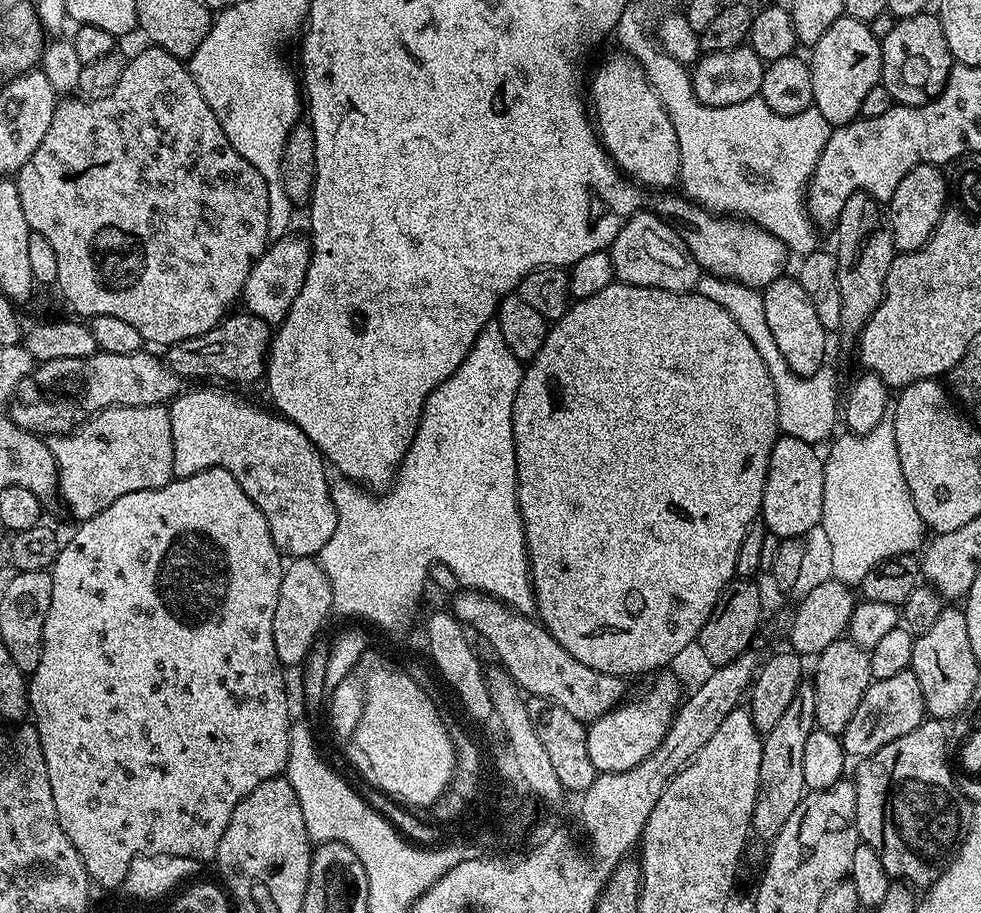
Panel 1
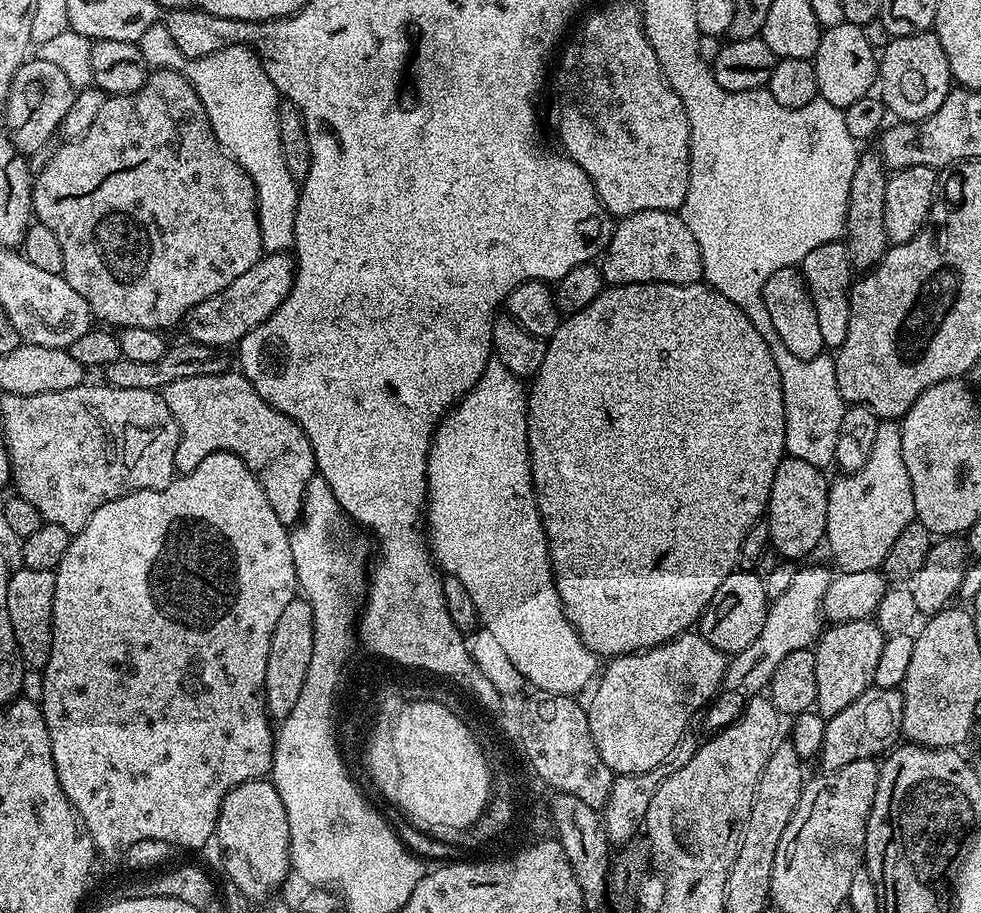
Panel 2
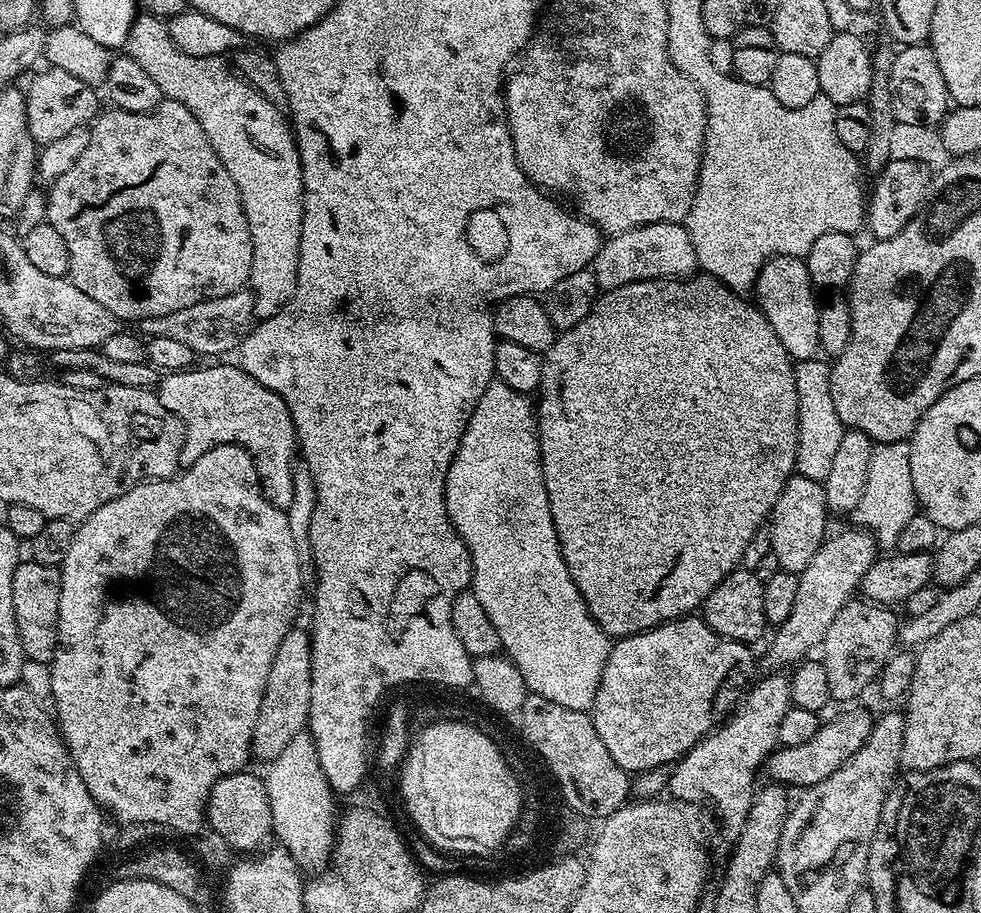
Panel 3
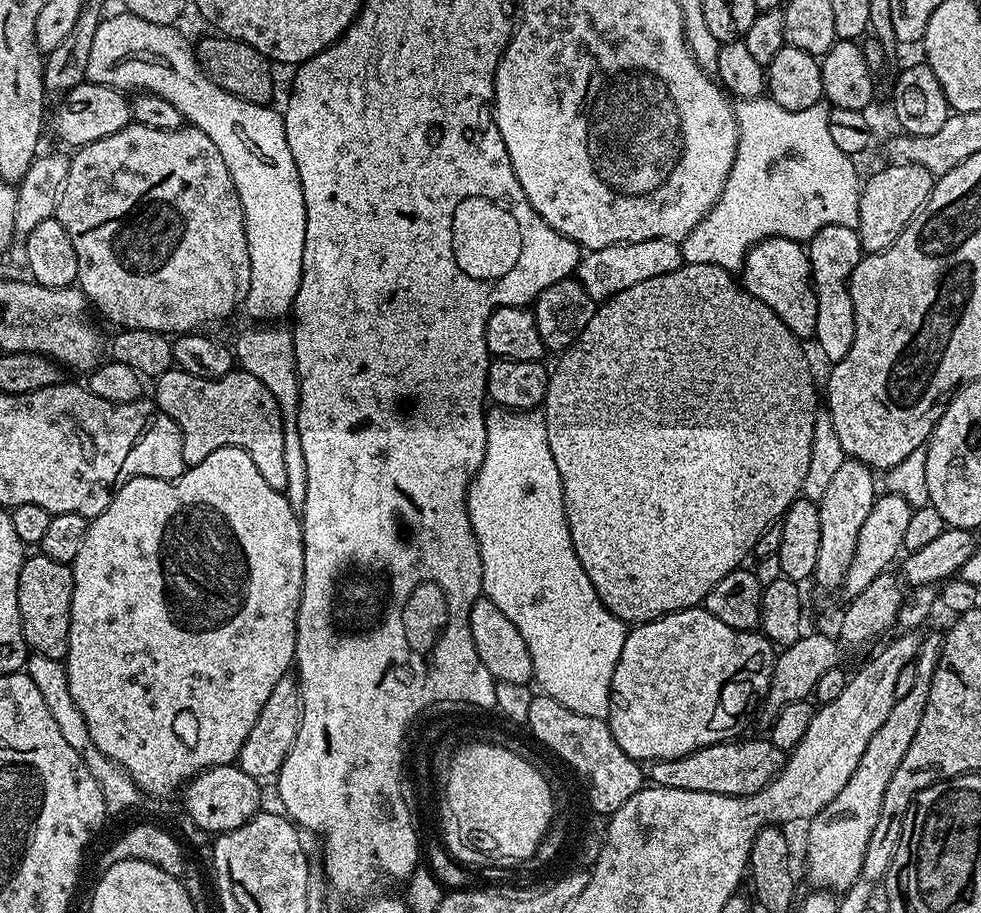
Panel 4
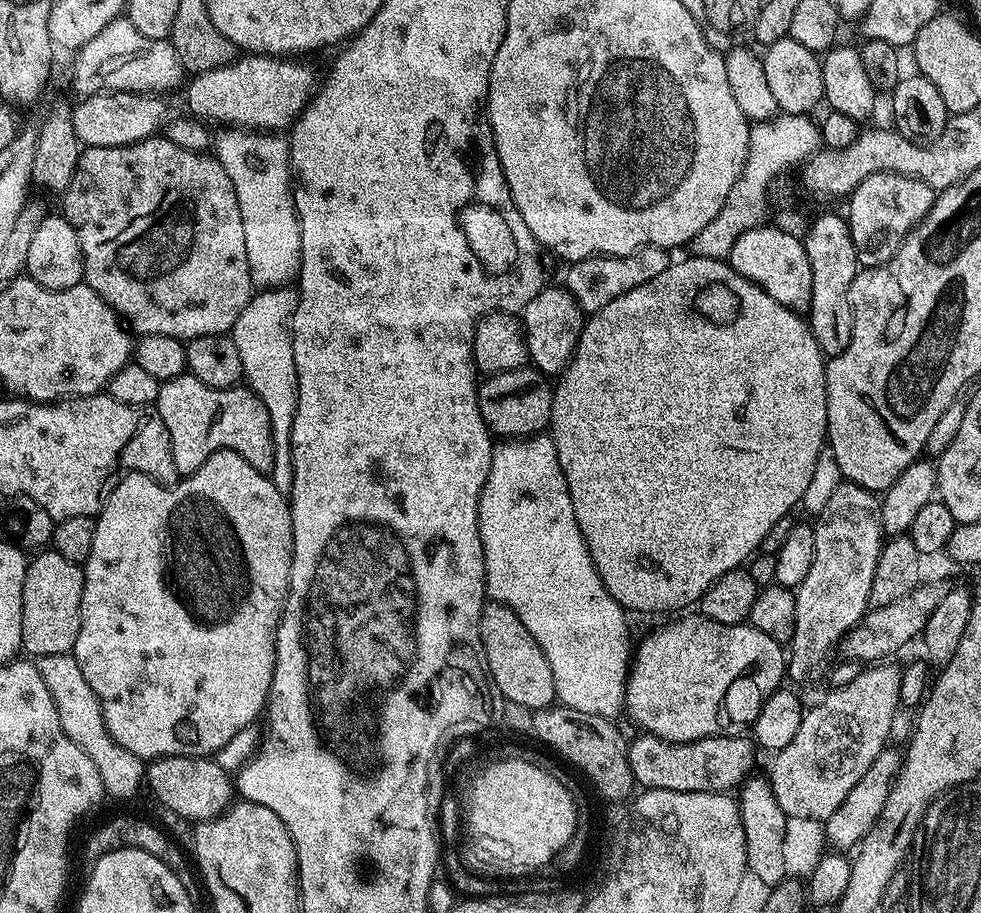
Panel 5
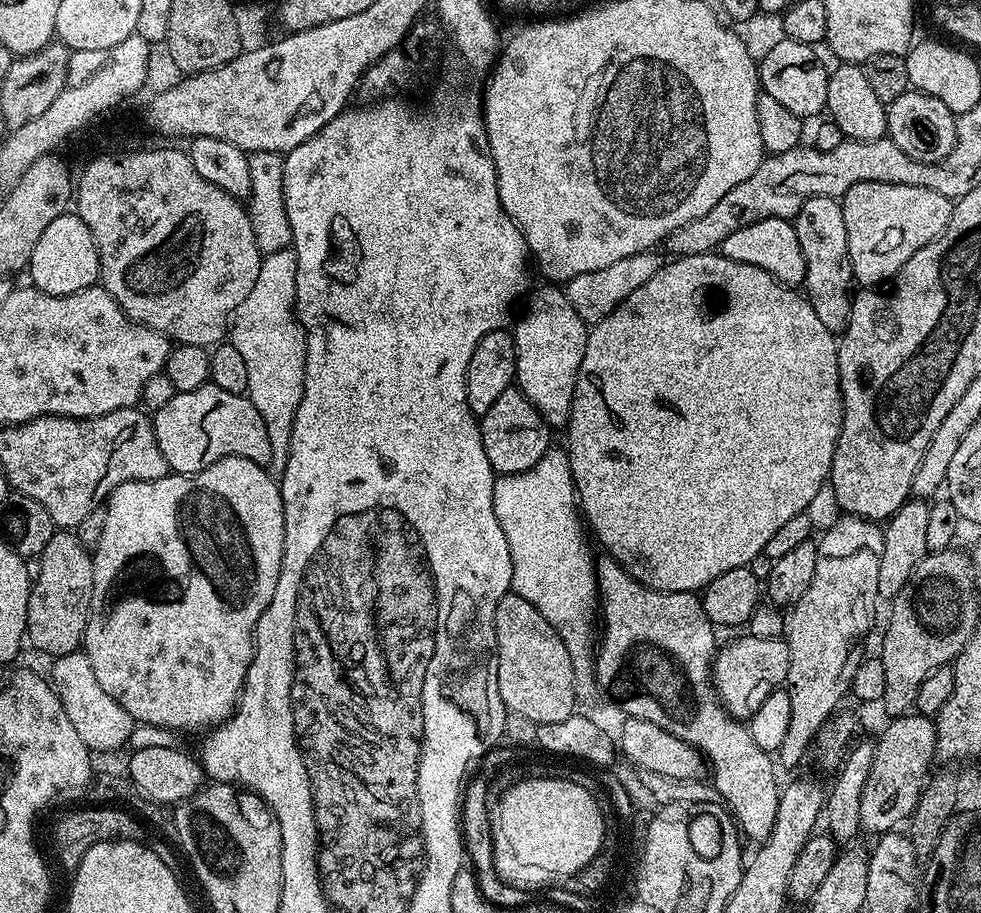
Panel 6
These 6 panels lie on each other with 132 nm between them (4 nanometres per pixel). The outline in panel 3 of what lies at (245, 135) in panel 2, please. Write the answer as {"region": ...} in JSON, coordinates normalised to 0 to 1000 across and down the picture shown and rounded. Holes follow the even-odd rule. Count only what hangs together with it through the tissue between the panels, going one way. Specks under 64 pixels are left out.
{"region":[[[145,15],[139,20],[135,34],[130,39],[128,57],[129,60],[135,61],[141,68],[141,72],[145,72],[145,77],[149,77],[149,81],[153,81],[153,85],[157,85],[157,90],[161,90],[161,99],[164,106],[186,112],[186,116],[190,116],[190,120],[194,120],[194,125],[198,125],[198,129],[202,129],[202,138],[206,138],[206,142],[210,142],[210,151],[214,151],[214,160],[218,160],[222,173],[226,173],[226,182],[230,182],[230,186],[234,186],[234,195],[239,195],[239,204],[243,204],[243,212],[247,212],[247,226],[251,230],[251,243],[255,248],[255,261],[257,262],[257,301],[255,303],[256,322],[259,326],[257,345],[262,352],[266,352],[275,348],[279,344],[283,344],[296,331],[296,326],[300,322],[302,310],[304,309],[304,287],[306,286],[306,266],[308,265],[308,239],[310,238],[310,196],[308,195],[308,182],[306,181],[306,165],[302,162],[302,151],[295,133],[292,130],[291,124],[280,119],[263,97],[257,96],[231,69],[228,71],[229,67],[225,62],[195,61],[186,56],[177,46],[177,42],[173,42],[173,33],[170,25],[162,18]]]}

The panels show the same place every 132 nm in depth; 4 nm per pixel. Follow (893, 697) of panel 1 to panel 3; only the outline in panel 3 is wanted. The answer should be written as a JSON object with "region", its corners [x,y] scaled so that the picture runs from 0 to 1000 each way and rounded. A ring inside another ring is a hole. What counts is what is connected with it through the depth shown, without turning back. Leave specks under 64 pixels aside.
{"region":[[[869,775],[849,789],[841,788],[836,798],[826,808],[826,813],[818,813],[818,817],[792,818],[781,834],[781,847],[784,855],[819,865],[838,857],[838,852],[846,852],[850,843],[854,843],[867,828],[879,821],[879,813],[887,808],[891,784],[881,775]]]}

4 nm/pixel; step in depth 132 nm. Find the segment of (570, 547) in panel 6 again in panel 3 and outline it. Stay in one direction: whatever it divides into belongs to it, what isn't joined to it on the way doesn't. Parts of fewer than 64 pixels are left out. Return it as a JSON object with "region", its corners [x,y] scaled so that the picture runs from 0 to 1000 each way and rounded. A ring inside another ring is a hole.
{"region":[[[503,415],[499,423],[487,436],[487,445],[479,453],[479,462],[469,481],[467,493],[459,506],[459,515],[455,519],[455,532],[453,533],[453,544],[455,545],[455,559],[459,572],[465,578],[473,596],[481,609],[481,637],[479,647],[491,659],[491,668],[495,668],[495,674],[499,676],[499,681],[504,681],[504,690],[508,690],[511,711],[516,715],[519,723],[532,738],[536,747],[539,759],[543,762],[561,765],[561,769],[569,769],[569,773],[577,773],[577,778],[589,778],[599,780],[603,774],[606,765],[610,760],[610,751],[614,743],[614,734],[620,724],[622,713],[622,698],[610,686],[610,681],[601,673],[585,633],[581,633],[581,624],[571,606],[571,595],[569,585],[565,581],[565,567],[561,563],[561,545],[557,541],[557,528],[552,519],[552,506],[550,505],[550,474],[548,472],[548,456],[544,450],[537,433],[528,427],[520,427],[520,423],[513,421],[511,416]]]}

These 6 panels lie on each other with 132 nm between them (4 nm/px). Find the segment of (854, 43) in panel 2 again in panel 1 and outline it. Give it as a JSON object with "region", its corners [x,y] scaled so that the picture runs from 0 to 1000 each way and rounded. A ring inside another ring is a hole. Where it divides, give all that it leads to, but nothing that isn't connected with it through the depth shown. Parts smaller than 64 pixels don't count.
{"region":[[[858,16],[854,20],[854,24],[850,24],[850,28],[846,28],[846,33],[842,33],[842,37],[838,37],[838,42],[834,42],[832,48],[827,49],[828,112],[838,125],[838,129],[842,129],[842,134],[846,137],[867,136],[877,127],[879,111],[883,107],[883,103],[891,99],[893,92],[898,91],[897,44],[885,31],[888,30],[882,23]]]}

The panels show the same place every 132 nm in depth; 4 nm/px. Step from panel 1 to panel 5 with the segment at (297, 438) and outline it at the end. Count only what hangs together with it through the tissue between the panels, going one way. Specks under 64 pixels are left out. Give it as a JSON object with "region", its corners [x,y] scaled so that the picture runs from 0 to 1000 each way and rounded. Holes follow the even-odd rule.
{"region":[[[194,410],[178,412],[176,416],[166,417],[163,430],[157,444],[157,450],[163,455],[169,471],[173,475],[173,488],[177,497],[177,510],[185,522],[202,516],[214,502],[214,497],[231,493],[242,495],[259,515],[273,519],[279,510],[279,480],[275,467],[275,453],[271,453],[271,445],[252,423],[240,425],[215,425]]]}

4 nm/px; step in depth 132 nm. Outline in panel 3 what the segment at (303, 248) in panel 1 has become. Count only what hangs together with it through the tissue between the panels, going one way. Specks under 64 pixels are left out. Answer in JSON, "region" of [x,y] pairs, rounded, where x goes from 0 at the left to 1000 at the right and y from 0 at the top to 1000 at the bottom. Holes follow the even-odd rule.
{"region":[[[246,318],[239,322],[230,322],[226,326],[207,329],[190,340],[181,340],[177,344],[142,352],[141,359],[151,370],[164,368],[180,375],[190,375],[190,379],[194,379],[194,383],[198,383],[201,391],[224,392],[227,391],[224,390],[227,386],[240,387],[250,368],[257,363],[259,358],[258,340],[259,326],[256,319]]]}

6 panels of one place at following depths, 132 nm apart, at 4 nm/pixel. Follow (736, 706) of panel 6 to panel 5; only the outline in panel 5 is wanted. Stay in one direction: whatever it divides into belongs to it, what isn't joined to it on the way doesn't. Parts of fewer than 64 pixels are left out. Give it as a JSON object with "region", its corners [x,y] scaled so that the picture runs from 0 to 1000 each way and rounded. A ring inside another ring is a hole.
{"region":[[[706,673],[698,679],[689,679],[686,683],[681,683],[678,688],[663,696],[652,708],[652,712],[647,713],[646,726],[643,728],[640,742],[640,752],[638,755],[638,780],[644,783],[650,792],[653,793],[655,801],[661,804],[673,806],[677,811],[683,811],[688,815],[695,813],[703,813],[704,811],[715,811],[716,808],[724,808],[725,806],[745,806],[748,797],[746,797],[746,771],[742,768],[742,761],[746,758],[749,749],[755,749],[758,752],[758,789],[759,794],[765,795],[773,786],[773,778],[777,778],[779,772],[779,763],[787,759],[788,756],[796,752],[801,745],[801,714],[796,705],[789,699],[785,699],[785,694],[777,694],[777,690],[767,687],[766,682],[757,683],[737,683],[736,681],[728,681],[724,677]]]}

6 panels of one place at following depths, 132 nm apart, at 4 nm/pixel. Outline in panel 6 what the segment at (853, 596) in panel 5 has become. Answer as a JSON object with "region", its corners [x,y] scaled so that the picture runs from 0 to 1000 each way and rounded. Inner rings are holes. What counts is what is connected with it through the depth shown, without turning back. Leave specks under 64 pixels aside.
{"region":[[[863,563],[857,564],[854,573],[846,576],[846,581],[835,588],[830,633],[826,633],[822,651],[818,651],[818,655],[806,663],[801,675],[801,700],[805,712],[805,734],[801,746],[801,757],[805,760],[805,796],[801,800],[801,809],[797,812],[793,825],[796,842],[811,841],[819,835],[820,826],[831,814],[833,803],[857,774],[856,766],[865,761],[866,749],[861,740],[865,735],[869,704],[888,686],[893,675],[893,660],[898,656],[895,651],[895,620],[899,616],[900,597],[901,585],[896,573]]]}

